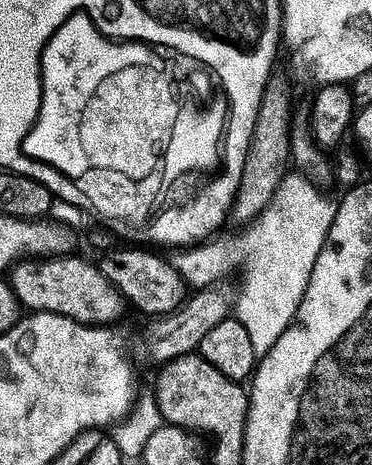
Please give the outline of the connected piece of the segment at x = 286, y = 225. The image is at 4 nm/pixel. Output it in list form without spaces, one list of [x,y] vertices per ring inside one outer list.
[[[288,175],[275,191],[275,198],[269,203],[264,213],[260,213],[254,221],[242,230],[243,238],[235,245],[232,253],[226,253],[216,243],[207,243],[202,247],[183,251],[177,260],[177,268],[183,274],[188,286],[196,290],[206,290],[208,287],[218,286],[222,277],[230,275],[234,269],[243,265],[243,286],[237,290],[237,300],[234,302],[234,316],[249,331],[249,339],[253,339],[256,354],[265,355],[285,335],[293,322],[297,311],[303,302],[305,291],[311,282],[313,267],[317,267],[317,259],[327,242],[329,231],[337,219],[339,206],[336,198],[326,197],[326,192],[320,191],[302,175]]]

